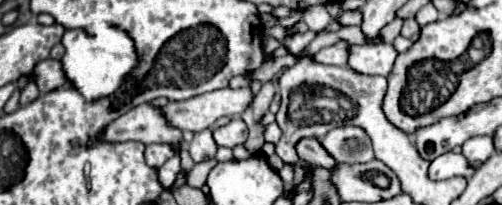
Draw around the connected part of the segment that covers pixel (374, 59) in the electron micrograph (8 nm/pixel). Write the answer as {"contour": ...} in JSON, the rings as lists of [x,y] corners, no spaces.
{"contour":[[[378,43],[378,45],[352,45],[350,47],[350,61],[348,65],[366,75],[384,75],[388,77],[394,69],[394,59],[398,57],[398,51],[394,45]]]}

